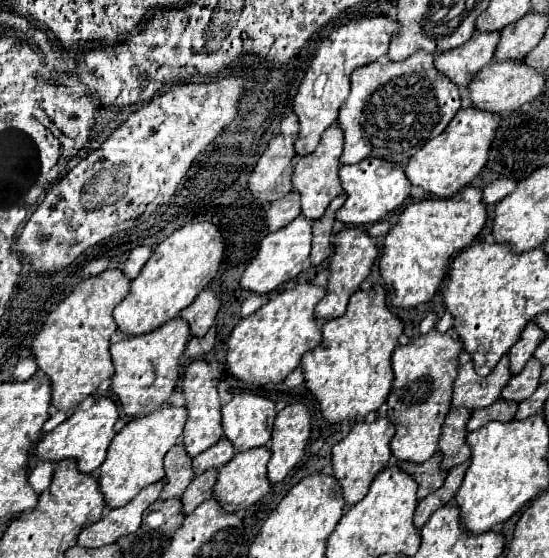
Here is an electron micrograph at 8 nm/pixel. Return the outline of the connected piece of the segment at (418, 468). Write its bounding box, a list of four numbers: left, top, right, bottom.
[397,453,447,501]

